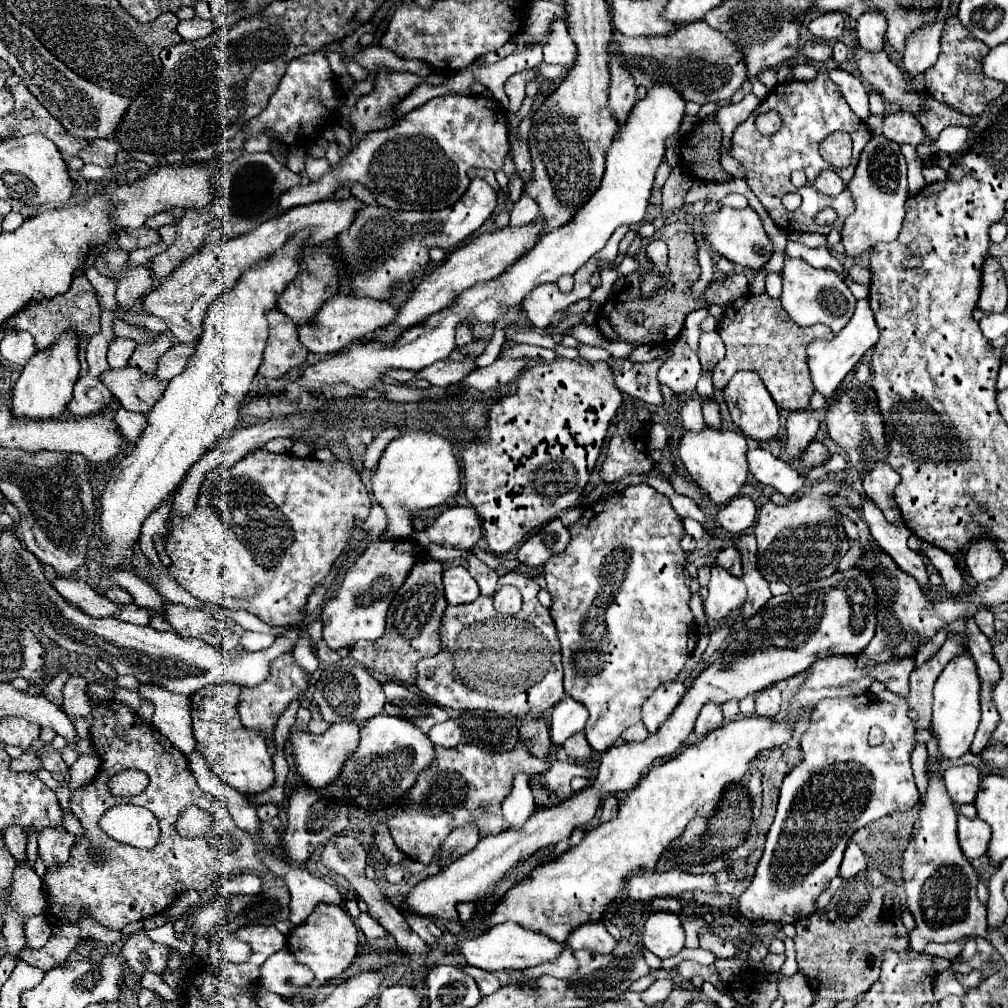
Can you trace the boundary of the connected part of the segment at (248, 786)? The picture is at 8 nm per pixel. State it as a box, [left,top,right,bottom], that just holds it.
[189,683,275,795]

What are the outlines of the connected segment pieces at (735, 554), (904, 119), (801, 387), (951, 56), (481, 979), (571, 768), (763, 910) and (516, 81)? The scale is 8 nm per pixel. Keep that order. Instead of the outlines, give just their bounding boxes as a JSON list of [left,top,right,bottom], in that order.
[[715,547,743,577],[883,111,925,145],[713,295,833,411],[925,15,1005,115],[463,965,501,995],[541,761,595,797],[739,637,951,923],[505,69,537,113]]

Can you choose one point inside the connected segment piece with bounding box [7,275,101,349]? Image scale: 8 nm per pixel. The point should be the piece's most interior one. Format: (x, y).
(78, 310)

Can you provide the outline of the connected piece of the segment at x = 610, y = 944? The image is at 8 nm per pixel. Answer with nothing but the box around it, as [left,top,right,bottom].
[569,921,617,953]

